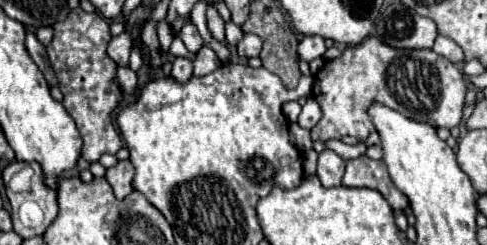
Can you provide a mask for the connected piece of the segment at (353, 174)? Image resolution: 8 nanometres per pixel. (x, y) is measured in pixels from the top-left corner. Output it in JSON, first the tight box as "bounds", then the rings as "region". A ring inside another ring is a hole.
{"bounds":[343,155,409,211],"region":[[[361,155],[357,159],[347,161],[347,171],[343,175],[343,185],[345,187],[377,189],[395,211],[403,211],[409,205],[407,195],[401,193],[393,185],[391,177],[387,175],[385,163],[383,161],[373,161],[367,155]]]}

